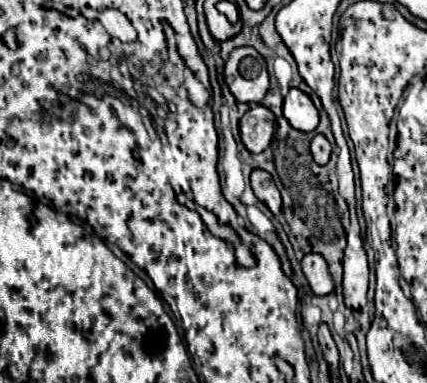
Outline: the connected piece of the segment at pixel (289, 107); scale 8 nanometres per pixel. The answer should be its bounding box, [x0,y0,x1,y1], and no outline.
[283,88,319,132]

